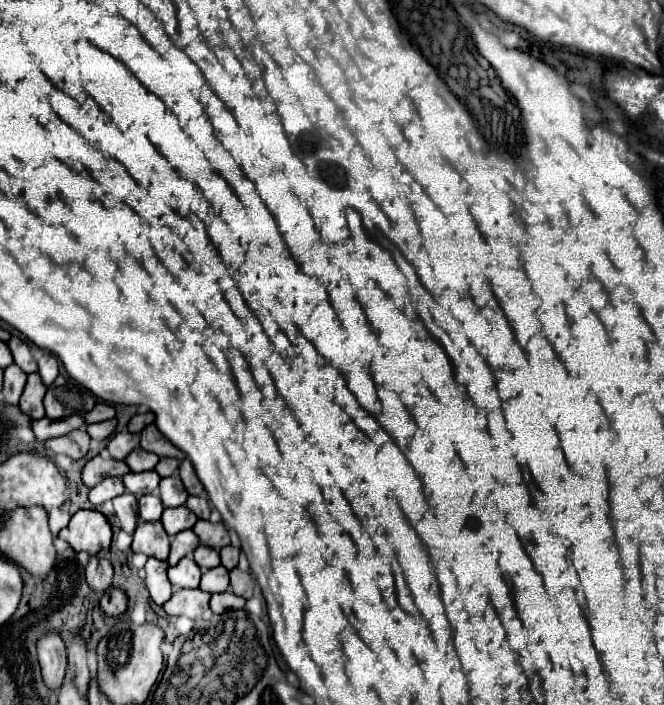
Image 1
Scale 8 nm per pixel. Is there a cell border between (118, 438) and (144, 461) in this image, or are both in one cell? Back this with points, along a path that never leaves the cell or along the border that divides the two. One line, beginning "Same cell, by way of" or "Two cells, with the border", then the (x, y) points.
Two cells, with the border (125, 460), (129, 456), (129, 453), (132, 453), (135, 449), (137, 449), (137, 447), (140, 446)

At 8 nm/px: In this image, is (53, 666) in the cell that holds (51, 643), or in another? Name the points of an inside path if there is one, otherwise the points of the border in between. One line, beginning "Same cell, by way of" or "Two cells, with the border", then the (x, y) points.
Same cell, by way of (55, 665)

